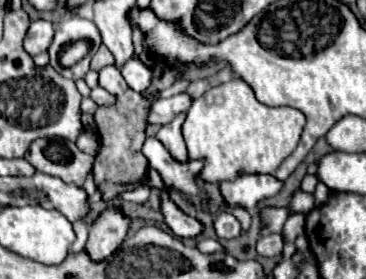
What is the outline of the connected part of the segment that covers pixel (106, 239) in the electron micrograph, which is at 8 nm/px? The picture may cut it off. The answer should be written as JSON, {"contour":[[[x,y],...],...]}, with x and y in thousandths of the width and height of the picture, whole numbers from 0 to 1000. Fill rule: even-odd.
{"contour":[[[290,746],[262,796],[246,810],[246,846],[235,867],[235,903],[251,932],[290,932],[344,853],[355,810],[355,781],[322,746]]]}

